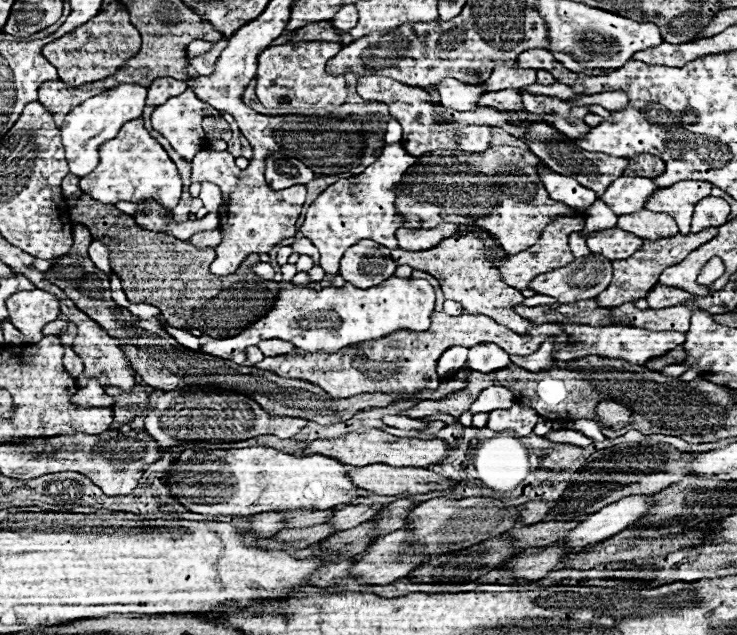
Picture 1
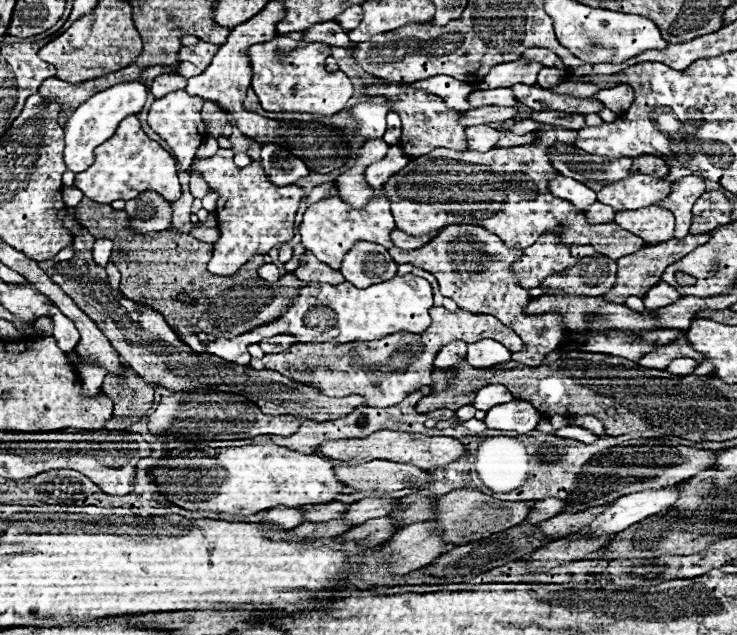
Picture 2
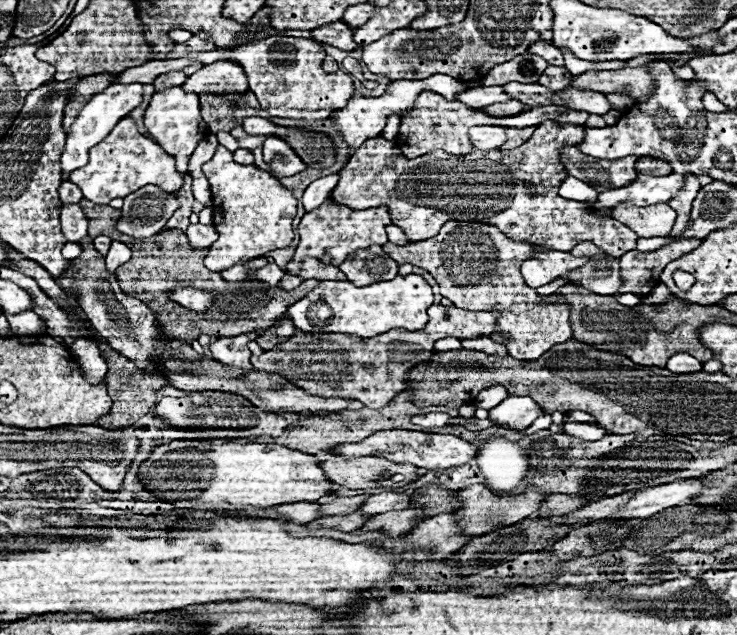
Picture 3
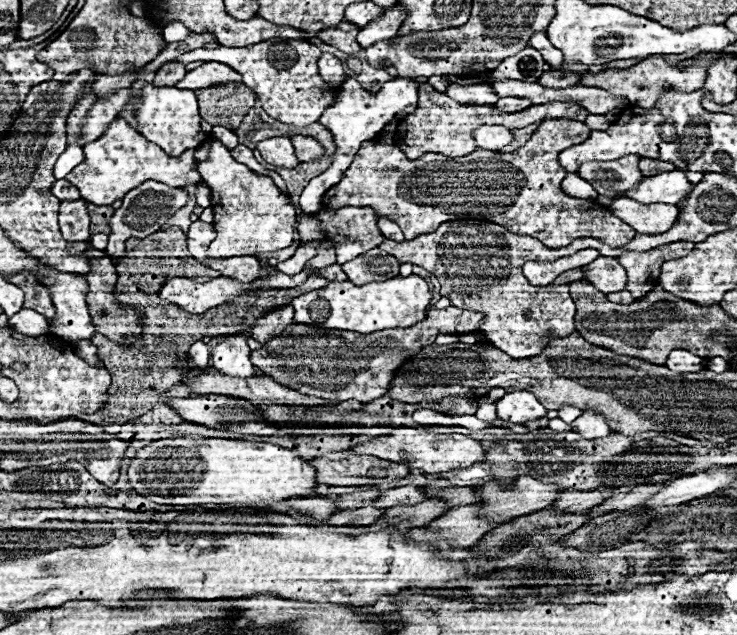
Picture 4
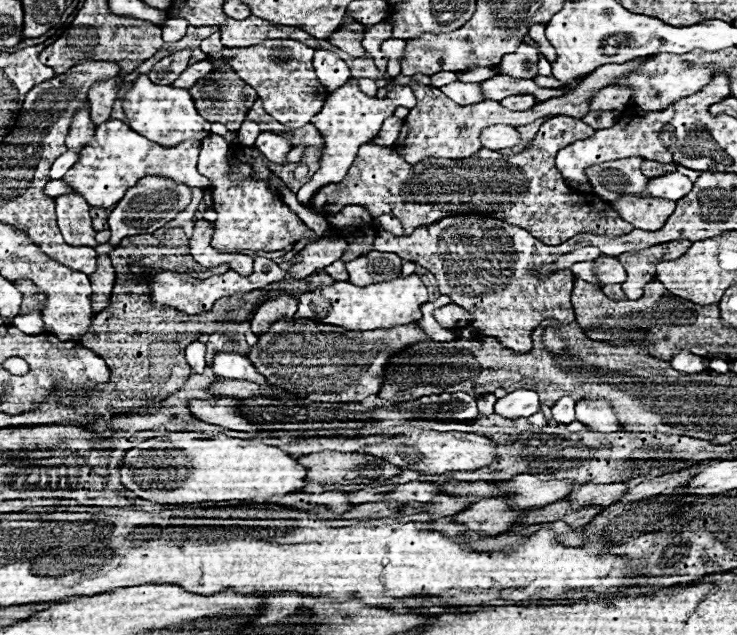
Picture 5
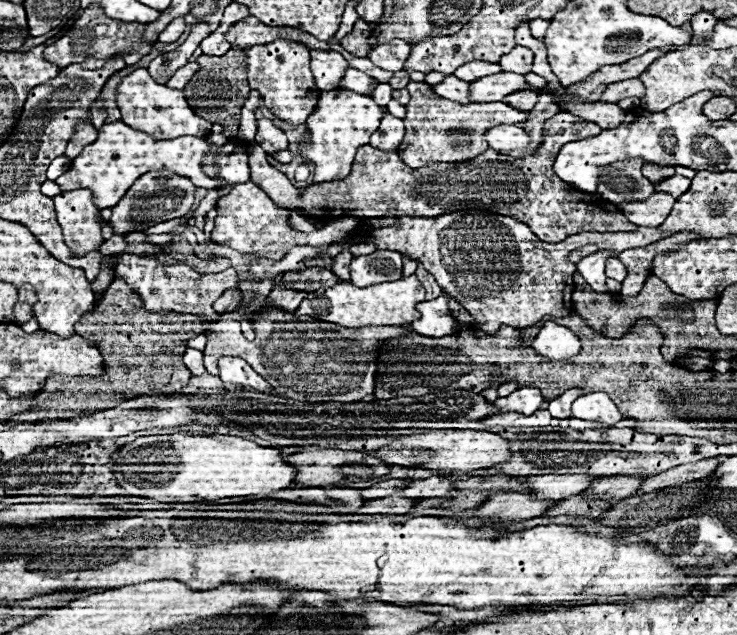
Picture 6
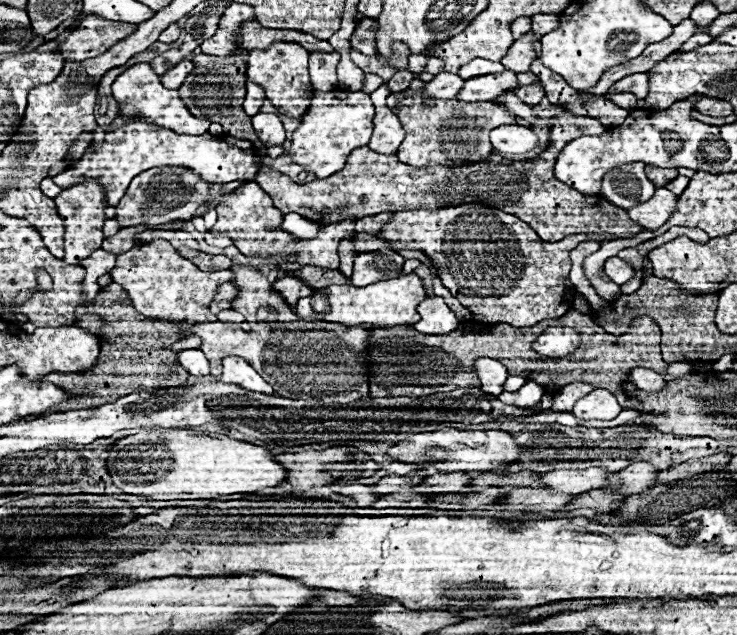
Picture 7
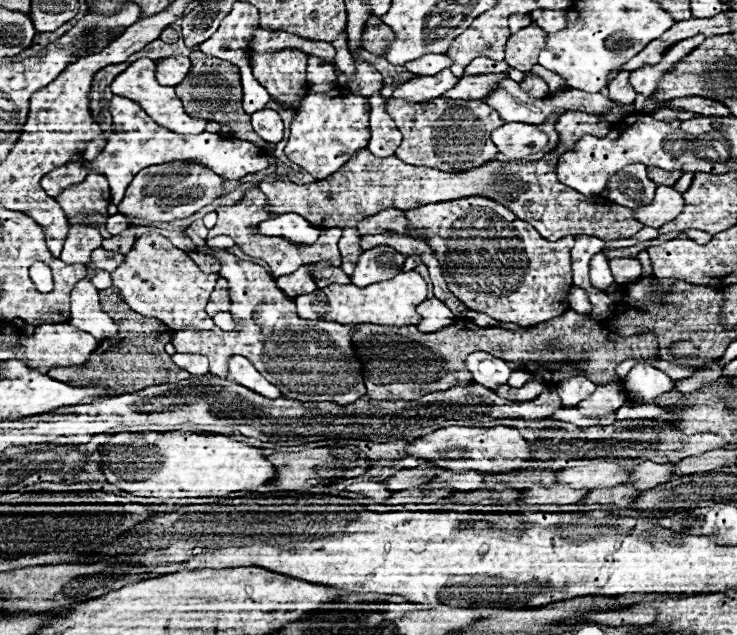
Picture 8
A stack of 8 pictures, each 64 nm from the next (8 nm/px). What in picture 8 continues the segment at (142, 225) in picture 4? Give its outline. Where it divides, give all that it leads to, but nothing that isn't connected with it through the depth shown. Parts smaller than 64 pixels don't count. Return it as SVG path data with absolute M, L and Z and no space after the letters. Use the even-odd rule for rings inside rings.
M166 162L140 170L126 188L124 200L118 204L118 212L130 218L144 218L150 222L172 222L180 218L190 218L200 208L208 206L224 194L224 180L204 166L190 162Z

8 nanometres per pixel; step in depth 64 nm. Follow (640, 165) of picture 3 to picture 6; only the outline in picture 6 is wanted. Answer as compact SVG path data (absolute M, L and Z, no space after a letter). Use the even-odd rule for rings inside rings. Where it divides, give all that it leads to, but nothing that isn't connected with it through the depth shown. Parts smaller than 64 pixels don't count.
M646 162L642 166L642 174L650 180L650 182L660 182L662 178L668 178L668 176L674 176L674 166L658 166L658 164L650 164Z

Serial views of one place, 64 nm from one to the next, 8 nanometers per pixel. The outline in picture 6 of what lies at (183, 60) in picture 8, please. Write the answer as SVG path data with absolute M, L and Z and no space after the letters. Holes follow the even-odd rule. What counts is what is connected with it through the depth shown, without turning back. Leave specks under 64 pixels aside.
M188 62L184 68L180 68L180 70L174 72L174 76L168 80L166 86L172 86L172 88L182 90L182 88L194 78L194 74L196 74L198 70L200 70L200 64L198 64L198 62Z

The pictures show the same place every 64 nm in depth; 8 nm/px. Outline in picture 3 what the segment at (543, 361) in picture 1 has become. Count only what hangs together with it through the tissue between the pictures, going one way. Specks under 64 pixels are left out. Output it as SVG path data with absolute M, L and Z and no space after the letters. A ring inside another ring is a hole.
M450 220L434 238L408 246L388 242L382 248L398 264L410 262L430 272L440 284L440 294L450 298L454 306L462 306L464 310L490 310L498 318L498 328L512 334L510 342L504 342L502 338L496 338L496 342L502 342L508 348L508 354L516 360L534 362L554 344L562 344L572 338L568 322L570 306L554 302L562 295L541 296L535 288L526 286L520 276L520 264L532 256L532 244L512 242L494 226ZM454 274L458 276L456 282L462 286L454 282Z

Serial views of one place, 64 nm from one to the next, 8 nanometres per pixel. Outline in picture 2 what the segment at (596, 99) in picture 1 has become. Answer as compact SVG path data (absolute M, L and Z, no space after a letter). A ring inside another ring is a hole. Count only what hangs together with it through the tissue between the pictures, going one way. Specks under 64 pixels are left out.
M618 85L614 88L597 92L594 99L599 100L604 106L615 113L622 113L632 105L634 92L628 85Z

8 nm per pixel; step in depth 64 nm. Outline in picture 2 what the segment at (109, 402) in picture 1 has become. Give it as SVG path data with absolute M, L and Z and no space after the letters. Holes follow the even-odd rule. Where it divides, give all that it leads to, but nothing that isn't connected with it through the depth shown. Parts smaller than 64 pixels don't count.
M84 360L80 362L78 366L78 374L82 378L82 394L86 394L86 398L92 398L94 394L100 394L100 386L102 386L102 380L106 376L106 370L100 368L100 366L90 366L86 364Z

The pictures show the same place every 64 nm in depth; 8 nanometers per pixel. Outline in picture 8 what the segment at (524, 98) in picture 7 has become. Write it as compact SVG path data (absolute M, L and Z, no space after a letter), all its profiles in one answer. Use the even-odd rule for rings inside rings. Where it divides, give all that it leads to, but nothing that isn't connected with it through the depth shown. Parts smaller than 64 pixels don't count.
M528 74L528 78L520 84L522 90L526 90L528 94L534 94L534 98L544 98L548 94L548 86L542 78L534 76L534 74Z

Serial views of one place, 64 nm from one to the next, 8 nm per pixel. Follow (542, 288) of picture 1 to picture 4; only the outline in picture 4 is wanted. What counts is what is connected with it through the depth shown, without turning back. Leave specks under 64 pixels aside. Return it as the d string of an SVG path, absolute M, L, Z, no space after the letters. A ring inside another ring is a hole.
M598 256L594 262L586 264L582 272L584 272L582 280L590 282L602 294L620 292L626 286L624 268L618 264L616 258L610 258L610 256Z

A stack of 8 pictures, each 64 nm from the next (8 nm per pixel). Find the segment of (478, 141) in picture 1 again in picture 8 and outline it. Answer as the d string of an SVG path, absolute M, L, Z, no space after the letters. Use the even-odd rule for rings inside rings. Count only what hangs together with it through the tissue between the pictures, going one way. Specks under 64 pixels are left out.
M510 122L494 130L492 140L498 152L506 154L510 160L524 160L528 154L540 152L546 146L548 136L540 132L534 124Z

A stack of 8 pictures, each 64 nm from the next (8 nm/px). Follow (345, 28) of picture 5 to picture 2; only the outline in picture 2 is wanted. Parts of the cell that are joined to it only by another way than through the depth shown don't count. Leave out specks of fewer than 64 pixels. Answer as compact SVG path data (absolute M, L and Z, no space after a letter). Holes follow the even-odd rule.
M320 22L320 24L310 26L310 30L304 30L302 40L306 40L306 42L326 42L330 46L342 46L342 48L352 46L352 42L348 40L348 34L336 22Z

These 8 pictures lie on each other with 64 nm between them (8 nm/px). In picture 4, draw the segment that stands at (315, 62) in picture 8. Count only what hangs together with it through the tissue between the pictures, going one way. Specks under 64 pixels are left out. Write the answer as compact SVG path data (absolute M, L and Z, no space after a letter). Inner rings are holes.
M322 53L320 62L318 62L320 76L333 86L341 85L345 81L343 79L348 78L345 74L344 67L344 63L330 53Z

